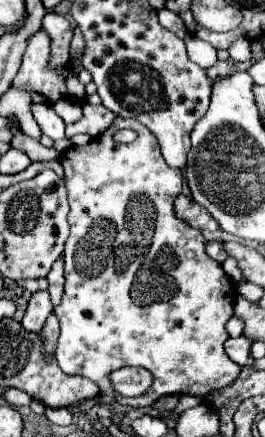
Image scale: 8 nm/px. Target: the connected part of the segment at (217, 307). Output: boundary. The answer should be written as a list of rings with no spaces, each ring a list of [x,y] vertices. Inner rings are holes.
[[[115,118],[115,122],[99,136],[99,138],[93,138],[89,144],[85,146],[71,146],[67,148],[63,154],[61,154],[61,166],[65,170],[63,174],[63,180],[65,180],[65,186],[67,186],[67,192],[69,192],[69,226],[71,226],[71,234],[65,242],[65,294],[63,294],[63,300],[59,306],[55,306],[53,314],[59,318],[61,322],[61,336],[59,336],[59,342],[57,342],[57,350],[55,350],[55,358],[57,358],[57,364],[59,368],[65,372],[65,374],[71,374],[71,376],[85,376],[89,378],[91,382],[95,382],[99,386],[99,392],[101,396],[113,396],[115,402],[119,404],[125,404],[125,406],[131,406],[131,408],[145,408],[145,406],[151,406],[157,398],[161,396],[167,396],[167,394],[181,394],[181,392],[189,392],[193,396],[205,396],[213,390],[221,390],[225,386],[229,386],[231,382],[235,382],[235,378],[239,376],[241,368],[225,354],[223,350],[223,344],[225,340],[229,338],[227,330],[225,330],[225,324],[227,320],[233,316],[233,304],[235,304],[235,284],[233,280],[225,274],[225,270],[221,268],[219,262],[211,260],[207,254],[205,254],[205,244],[207,240],[203,238],[203,234],[199,230],[195,230],[193,226],[187,226],[185,222],[181,222],[181,218],[177,218],[175,214],[175,208],[173,208],[173,198],[181,192],[181,182],[183,182],[183,172],[181,170],[173,170],[167,166],[167,162],[163,160],[161,156],[161,150],[159,150],[159,142],[157,138],[151,134],[151,130],[147,130],[141,122],[137,120],[123,120],[123,118]],[[119,128],[133,128],[139,136],[135,142],[131,144],[117,144],[113,140],[113,134],[115,130]],[[123,366],[141,366],[141,368],[147,368],[151,374],[153,374],[153,384],[151,388],[147,390],[147,394],[143,396],[137,396],[137,398],[121,398],[119,394],[107,394],[107,374],[113,372],[113,370],[119,370]]]

